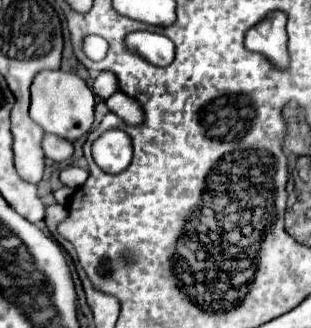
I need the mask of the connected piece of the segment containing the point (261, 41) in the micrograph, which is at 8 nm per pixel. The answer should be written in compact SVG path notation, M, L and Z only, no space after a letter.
M267 17L255 27L251 27L245 37L245 47L249 51L263 55L269 63L279 69L289 67L285 21L287 17Z

